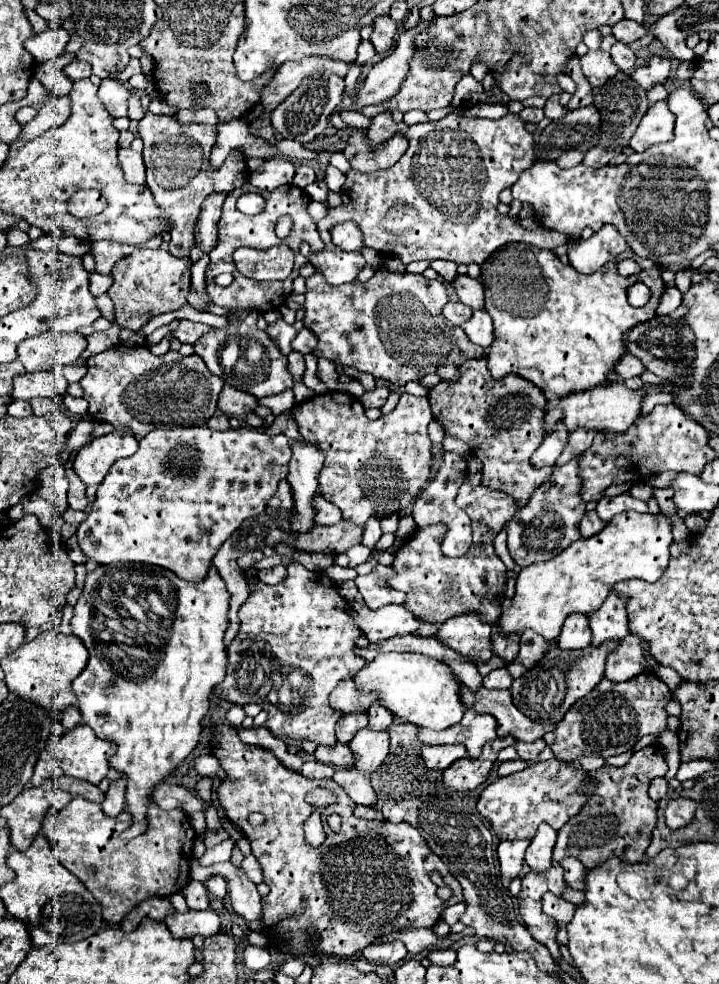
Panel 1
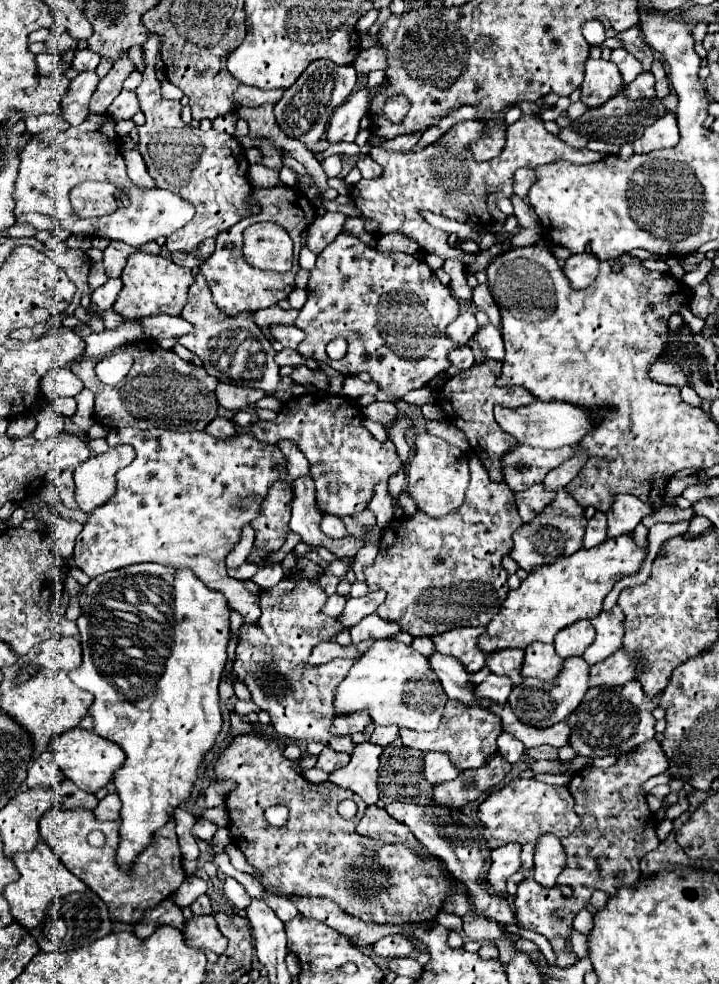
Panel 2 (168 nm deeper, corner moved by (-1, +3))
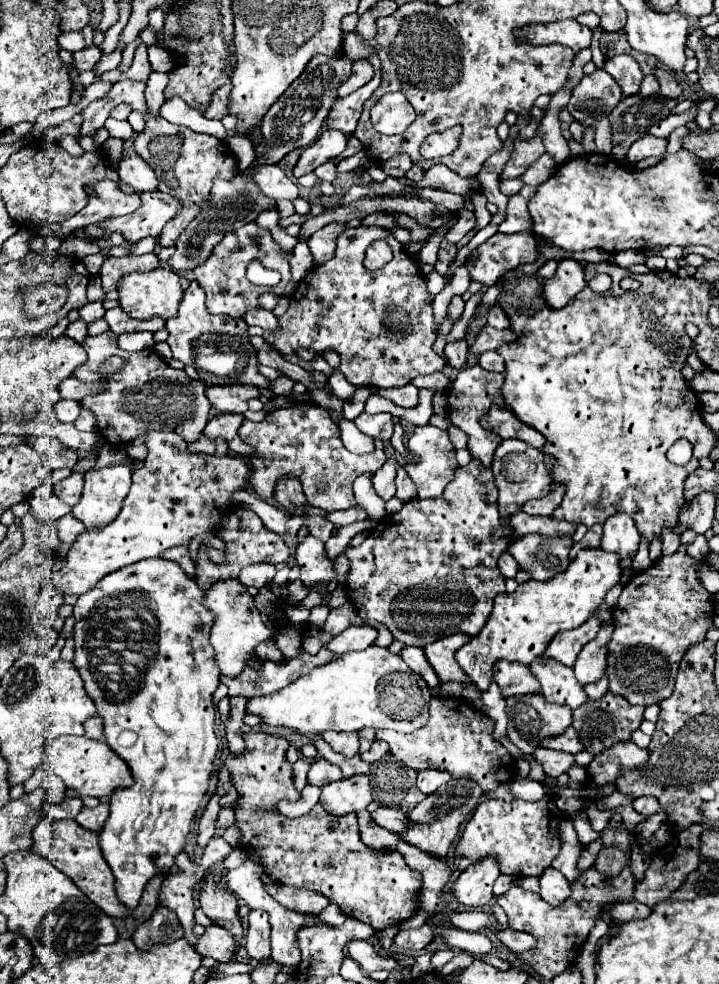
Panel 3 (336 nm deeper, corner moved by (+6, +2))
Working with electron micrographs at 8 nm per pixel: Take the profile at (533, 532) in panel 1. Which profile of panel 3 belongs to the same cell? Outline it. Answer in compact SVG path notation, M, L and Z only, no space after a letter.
M522 535L508 547L508 553L516 559L518 567L526 571L532 579L546 581L568 567L570 547L572 535L568 537Z

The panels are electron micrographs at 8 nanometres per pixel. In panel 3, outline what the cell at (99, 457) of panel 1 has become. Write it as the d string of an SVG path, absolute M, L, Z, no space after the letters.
M128 457L128 459L124 459L122 463L108 465L108 467L102 467L102 469L90 469L90 471L86 471L86 473L84 473L82 499L80 499L80 503L72 509L72 515L74 515L76 519L80 519L88 529L110 523L110 521L118 515L118 511L120 511L120 507L122 507L122 501L124 501L124 497L128 495L130 477L132 477L134 467L136 467L136 461Z

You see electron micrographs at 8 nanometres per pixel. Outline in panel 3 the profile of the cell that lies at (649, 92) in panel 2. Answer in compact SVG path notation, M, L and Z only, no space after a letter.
M646 75L642 79L642 85L640 85L640 95L642 97L650 97L654 93L658 93L658 81L656 81L654 75Z

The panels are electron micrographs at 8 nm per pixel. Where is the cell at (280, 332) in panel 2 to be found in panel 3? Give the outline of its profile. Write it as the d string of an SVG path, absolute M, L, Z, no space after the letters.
M252 309L244 315L244 321L248 325L258 325L262 327L264 331L278 331L278 319L272 311L266 311L266 309Z

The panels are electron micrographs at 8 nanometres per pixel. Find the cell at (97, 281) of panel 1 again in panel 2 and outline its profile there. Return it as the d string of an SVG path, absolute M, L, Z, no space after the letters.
M111 278L99 290L93 292L93 304L97 308L101 308L101 310L111 310L111 306L115 304L119 292L121 292L121 280L119 278Z

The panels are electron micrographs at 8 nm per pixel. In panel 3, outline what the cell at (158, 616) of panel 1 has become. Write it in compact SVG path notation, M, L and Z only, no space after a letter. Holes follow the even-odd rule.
M148 559L142 563L134 563L130 567L122 567L118 571L114 571L114 575L106 575L106 579L100 579L98 585L94 585L90 591L86 591L84 595L78 597L76 605L74 605L74 617L76 617L76 625L74 625L74 665L80 671L80 677L84 679L84 689L88 691L88 695L92 697L94 705L96 705L96 713L98 717L102 717L104 721L104 741L128 763L132 777L134 777L134 785L130 787L118 787L112 797L110 797L110 817L106 819L104 829L100 831L100 847L104 853L106 863L110 865L114 877L116 877L116 893L118 899L122 903L126 903L128 907L136 907L138 899L142 895L144 885L156 875L156 873L168 873L168 869L174 865L174 857L184 849L184 839L190 831L190 821L196 813L196 809L200 807L200 801L204 799L206 791L208 791L208 779L212 773L212 763L214 763L214 755L216 755L216 735L214 735L214 703L212 703L212 693L216 691L218 683L220 683L220 671L216 665L216 655L214 649L210 647L210 627L214 623L214 613L206 611L206 607L202 605L202 597L204 591L196 585L194 579L190 579L174 561L168 559ZM128 653L136 653L136 663L126 661ZM108 655L122 655L122 659L118 657L116 663L108 663Z

